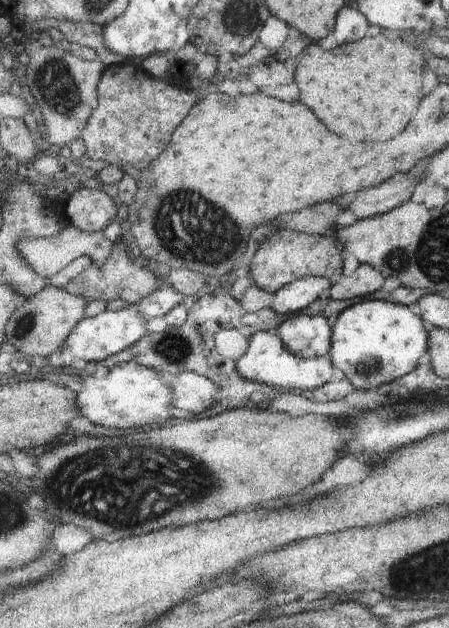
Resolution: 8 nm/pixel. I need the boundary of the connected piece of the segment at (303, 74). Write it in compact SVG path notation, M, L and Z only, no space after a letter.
M379 34L375 37L366 36L361 41L351 42L334 48L324 50L317 42L310 46L299 56L296 69L296 80L302 90L302 102L336 134L352 140L352 142L382 142L398 136L404 132L408 122L414 118L424 94L424 51L410 44L396 35Z

